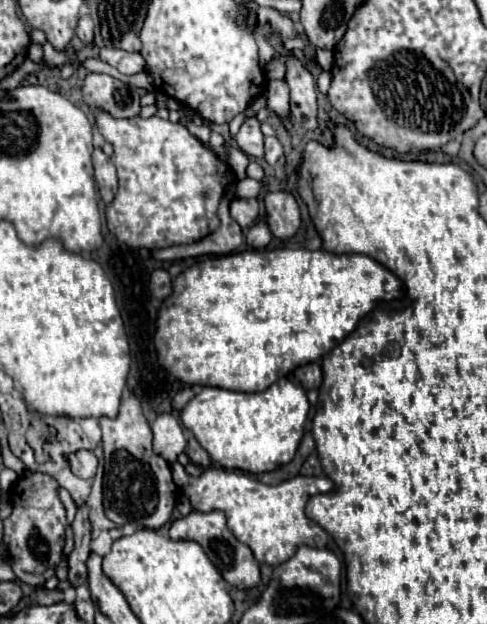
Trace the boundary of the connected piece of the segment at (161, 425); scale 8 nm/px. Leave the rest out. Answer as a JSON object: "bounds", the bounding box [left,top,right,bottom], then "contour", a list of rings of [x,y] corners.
{"bounds":[151,413,187,463],"contour":[[[163,413],[155,419],[151,429],[155,435],[153,451],[157,455],[161,455],[167,463],[175,463],[187,445],[187,439],[185,439],[183,429],[177,423],[177,419],[171,413]]]}

